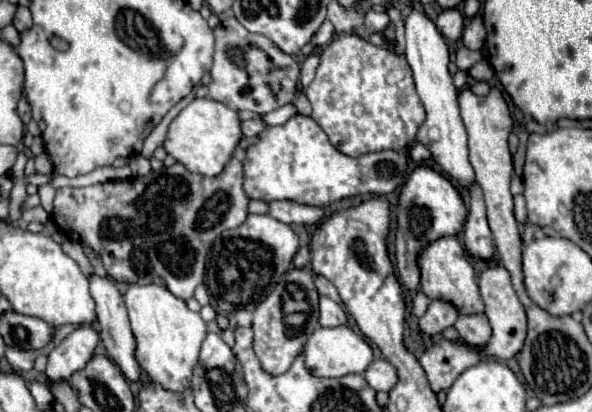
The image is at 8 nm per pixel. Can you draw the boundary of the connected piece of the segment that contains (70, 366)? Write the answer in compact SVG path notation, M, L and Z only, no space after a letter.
M87 325L65 337L49 355L45 375L51 381L69 381L93 357L99 335Z

